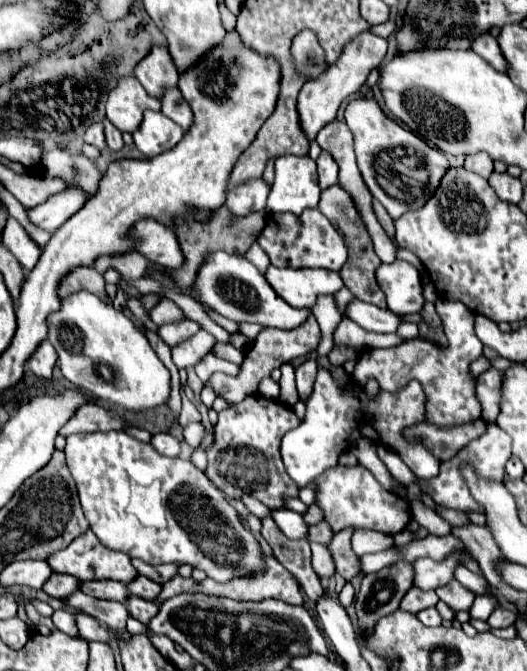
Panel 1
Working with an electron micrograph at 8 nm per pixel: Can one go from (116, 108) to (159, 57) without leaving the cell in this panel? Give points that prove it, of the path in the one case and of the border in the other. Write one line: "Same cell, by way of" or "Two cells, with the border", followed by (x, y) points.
Two cells, with the border (134, 75), (139, 80), (139, 83), (143, 85), (145, 91), (147, 91), (147, 93), (151, 95), (151, 97), (155, 97), (155, 99), (161, 100)

